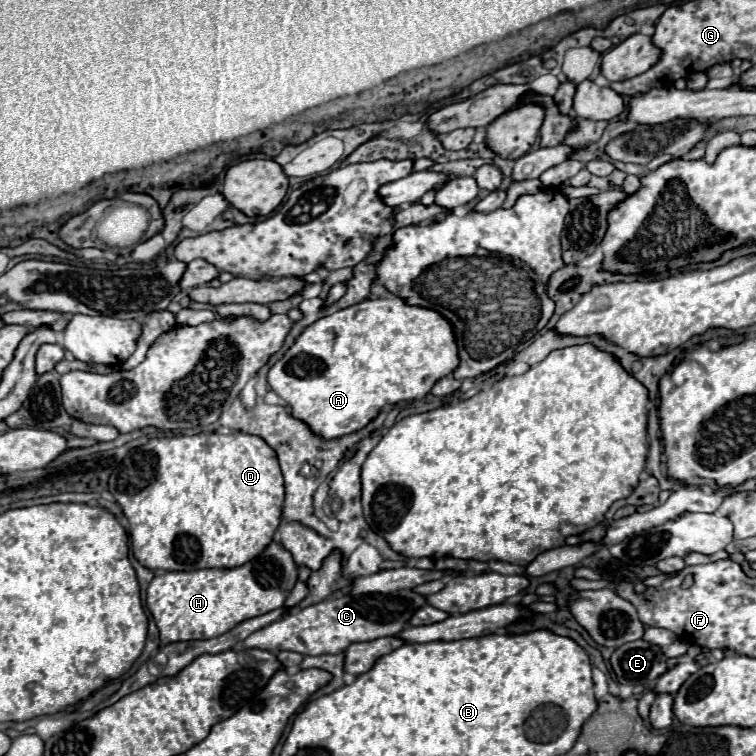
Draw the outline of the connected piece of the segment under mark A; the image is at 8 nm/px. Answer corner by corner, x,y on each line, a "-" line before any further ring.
390,295
386,299
366,299
308,325
282,359
268,369
266,379
270,389
290,405
294,419
306,423
310,431
322,439
338,439
366,427
378,417
384,405
422,399
430,393
432,385
450,375
454,367
458,367
458,347
450,323
436,311
410,307

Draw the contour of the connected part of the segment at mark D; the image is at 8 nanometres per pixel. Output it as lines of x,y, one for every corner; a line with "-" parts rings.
198,433
198,435
178,435
178,437
158,437
150,439
148,443
132,449
120,465
114,467
110,481
108,481
108,491
112,497
120,503
124,515
130,521
130,543
132,543
132,553
140,561
140,565
156,571
194,571
194,569
208,569
208,567
238,567
242,563
248,563
250,559
258,557
264,549
266,543
272,541
274,531
280,525
280,515
282,515
282,505
284,505
284,481
280,473
280,465
276,459
276,453
272,447
266,445
264,439
248,433

